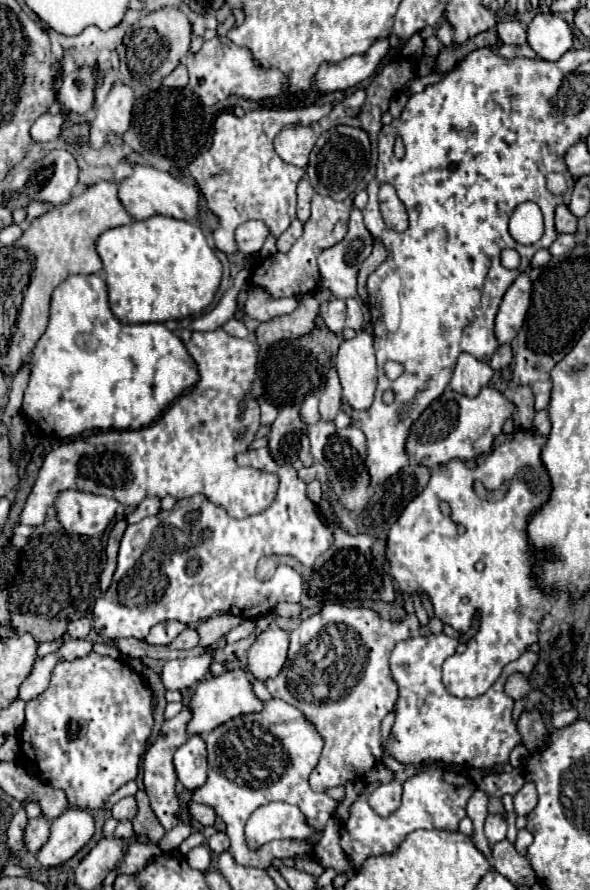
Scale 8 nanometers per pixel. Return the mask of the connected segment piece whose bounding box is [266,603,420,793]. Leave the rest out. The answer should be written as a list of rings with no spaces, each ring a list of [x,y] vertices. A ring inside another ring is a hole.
[[[326,603],[320,613],[304,619],[290,633],[288,661],[280,675],[266,681],[268,691],[298,707],[324,737],[324,751],[310,775],[312,791],[360,781],[382,761],[380,723],[394,709],[398,687],[390,675],[388,659],[396,643],[418,637],[420,623],[414,613],[404,621],[386,621],[364,607]]]

